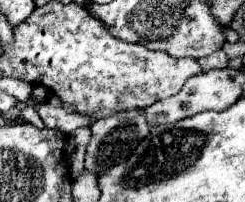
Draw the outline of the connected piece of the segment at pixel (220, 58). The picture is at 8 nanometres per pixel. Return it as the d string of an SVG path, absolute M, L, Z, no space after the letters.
M219 49L219 51L215 51L215 53L207 55L207 57L197 59L197 63L201 65L203 71L211 71L211 69L223 69L223 67L227 67L229 59L227 59L227 55Z

